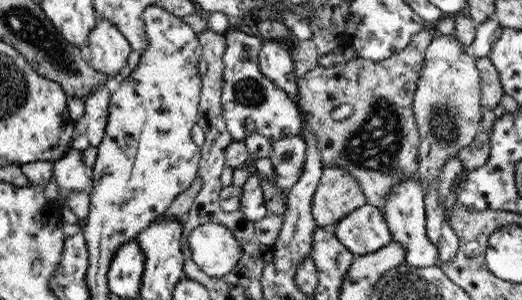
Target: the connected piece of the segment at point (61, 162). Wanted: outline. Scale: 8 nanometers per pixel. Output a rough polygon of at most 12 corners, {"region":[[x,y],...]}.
{"region":[[70,147],[53,163],[59,188],[92,190],[83,151]]}

